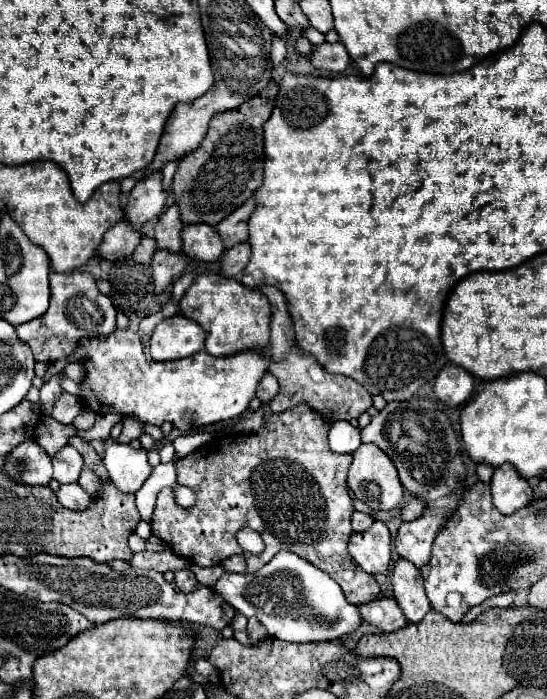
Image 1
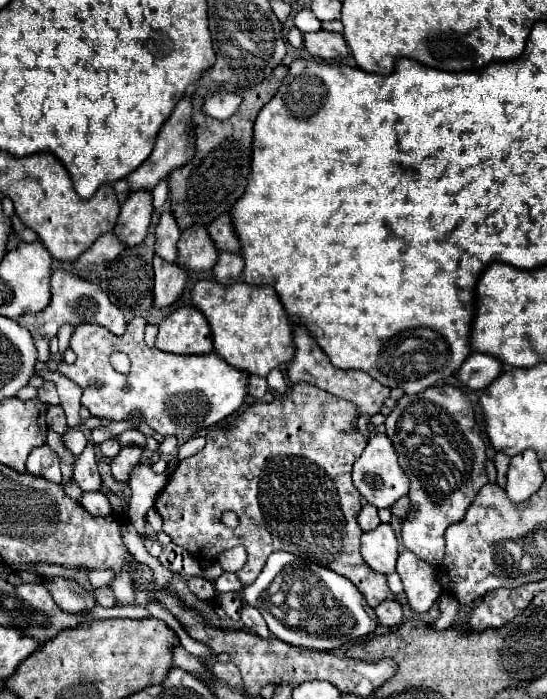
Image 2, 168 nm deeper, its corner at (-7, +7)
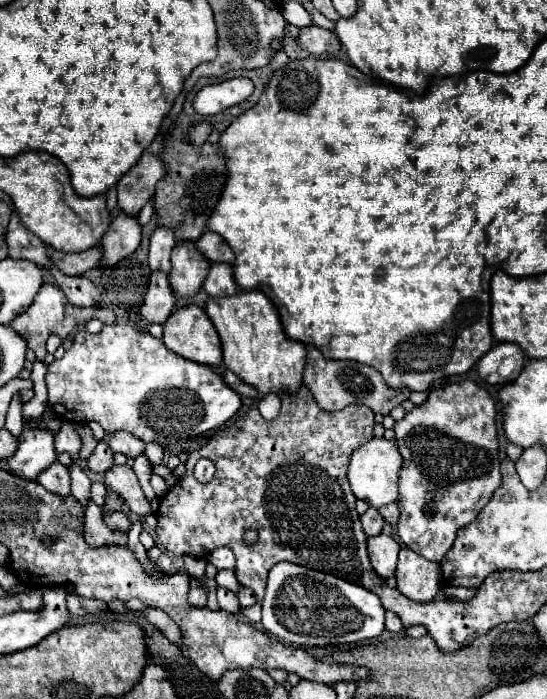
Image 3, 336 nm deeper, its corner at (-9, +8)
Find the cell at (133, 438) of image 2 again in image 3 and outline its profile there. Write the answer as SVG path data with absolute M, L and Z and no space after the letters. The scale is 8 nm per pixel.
M141 454L141 456L137 456L137 458L135 458L133 472L137 474L137 478L139 478L139 482L141 482L141 487L146 498L149 501L156 498L157 496L154 493L149 481L151 478L151 464L149 464L149 460L147 460L147 456L145 456L145 454Z

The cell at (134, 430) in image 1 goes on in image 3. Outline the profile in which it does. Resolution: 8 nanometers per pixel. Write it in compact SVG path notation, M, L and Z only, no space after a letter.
M99 442L95 446L95 450L93 450L93 454L89 456L87 466L95 474L103 474L103 472L111 470L111 466L113 466L113 450L105 442Z

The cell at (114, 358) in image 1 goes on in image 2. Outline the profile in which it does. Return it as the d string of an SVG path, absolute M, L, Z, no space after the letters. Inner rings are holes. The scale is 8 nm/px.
M135 317L127 323L123 335L113 335L109 329L93 323L77 325L71 335L71 349L77 355L73 365L59 363L59 371L75 381L83 389L81 405L85 405L93 417L121 421L133 411L141 411L145 423L161 435L191 437L203 427L223 421L235 413L245 397L249 373L231 367L217 353L207 355L173 355L159 349L149 349L143 341L147 321ZM121 351L129 357L129 373L119 373L111 367L111 355Z

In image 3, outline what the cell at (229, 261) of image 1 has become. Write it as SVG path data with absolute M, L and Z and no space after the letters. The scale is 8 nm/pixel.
M211 264L203 290L209 296L233 296L237 292L237 284L233 280L233 268L229 264Z

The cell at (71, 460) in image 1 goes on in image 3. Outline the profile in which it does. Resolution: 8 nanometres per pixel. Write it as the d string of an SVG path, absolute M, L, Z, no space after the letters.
M95 482L95 484L91 486L91 500L93 500L99 508L103 508L103 504L105 504L105 496L107 496L105 486L103 486L101 482Z

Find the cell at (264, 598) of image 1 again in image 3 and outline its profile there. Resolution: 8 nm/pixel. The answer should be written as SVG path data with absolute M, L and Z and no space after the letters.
M275 564L271 568L261 606L265 630L295 646L355 644L385 630L385 608L375 592L297 564Z

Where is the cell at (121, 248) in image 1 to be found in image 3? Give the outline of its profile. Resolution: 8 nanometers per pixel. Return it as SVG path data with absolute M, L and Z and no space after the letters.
M91 248L85 252L77 252L77 254L67 254L67 252L51 252L51 260L53 264L67 276L81 276L83 272L97 268L99 260L101 260L101 250Z

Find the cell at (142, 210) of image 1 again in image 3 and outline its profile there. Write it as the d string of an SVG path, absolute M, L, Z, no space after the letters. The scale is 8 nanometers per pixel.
M117 216L101 240L103 250L101 268L111 268L119 260L133 254L139 242L141 242L141 226L137 224L137 218L127 220L127 216Z

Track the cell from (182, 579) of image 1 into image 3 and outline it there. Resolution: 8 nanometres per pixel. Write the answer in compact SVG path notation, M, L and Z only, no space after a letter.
M195 586L189 590L189 604L203 608L207 604L207 590L203 586Z

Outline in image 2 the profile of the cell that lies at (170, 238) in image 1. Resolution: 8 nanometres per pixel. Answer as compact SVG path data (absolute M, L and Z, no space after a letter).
M165 211L159 219L157 225L157 243L155 243L155 253L165 257L165 261L175 261L177 259L177 241L179 241L179 227L171 211Z

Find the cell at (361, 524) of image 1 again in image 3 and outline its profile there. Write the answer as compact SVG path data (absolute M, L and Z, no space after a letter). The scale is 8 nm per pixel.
M369 508L363 516L361 516L361 524L363 524L363 530L367 536L377 536L383 528L383 518L379 516L377 510Z

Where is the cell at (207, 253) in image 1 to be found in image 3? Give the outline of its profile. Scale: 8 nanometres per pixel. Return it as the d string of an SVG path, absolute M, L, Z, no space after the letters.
M195 242L177 244L171 252L171 264L173 268L169 272L169 284L177 298L197 294L211 268L207 258L195 248Z

